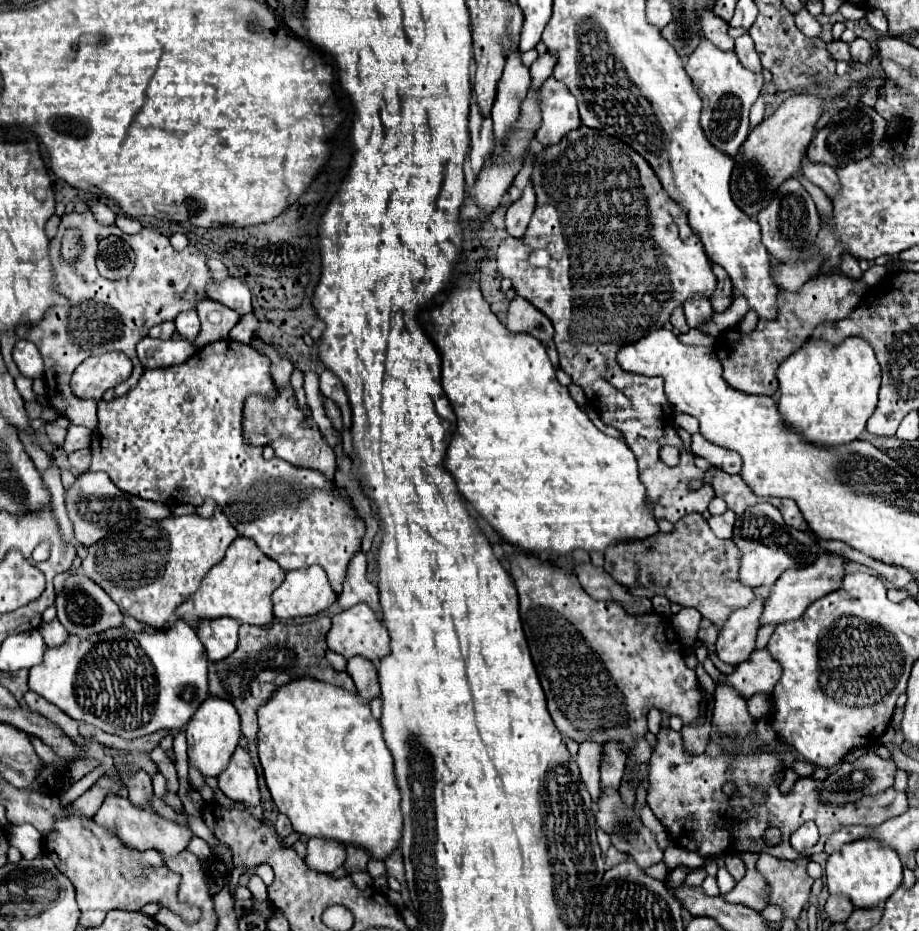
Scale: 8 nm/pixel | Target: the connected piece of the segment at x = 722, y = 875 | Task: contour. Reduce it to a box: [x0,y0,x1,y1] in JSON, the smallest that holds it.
[717,864,735,894]

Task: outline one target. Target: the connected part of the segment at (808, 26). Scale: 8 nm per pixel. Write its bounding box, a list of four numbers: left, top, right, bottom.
[795,8,823,38]

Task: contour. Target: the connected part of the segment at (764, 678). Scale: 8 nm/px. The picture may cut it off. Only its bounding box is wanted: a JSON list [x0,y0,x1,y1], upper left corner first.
[703,650,781,700]

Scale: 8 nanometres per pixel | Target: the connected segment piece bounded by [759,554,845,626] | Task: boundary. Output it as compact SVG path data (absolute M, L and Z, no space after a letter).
M821 554L817 558L817 562L813 562L813 566L809 566L809 568L785 570L779 576L779 580L773 584L771 594L765 598L765 606L763 606L759 624L761 626L767 626L767 624L777 626L777 624L785 624L785 622L793 622L793 620L801 618L803 612L807 610L807 606L811 606L811 602L837 590L843 574L845 574L843 572L843 558L837 554Z

